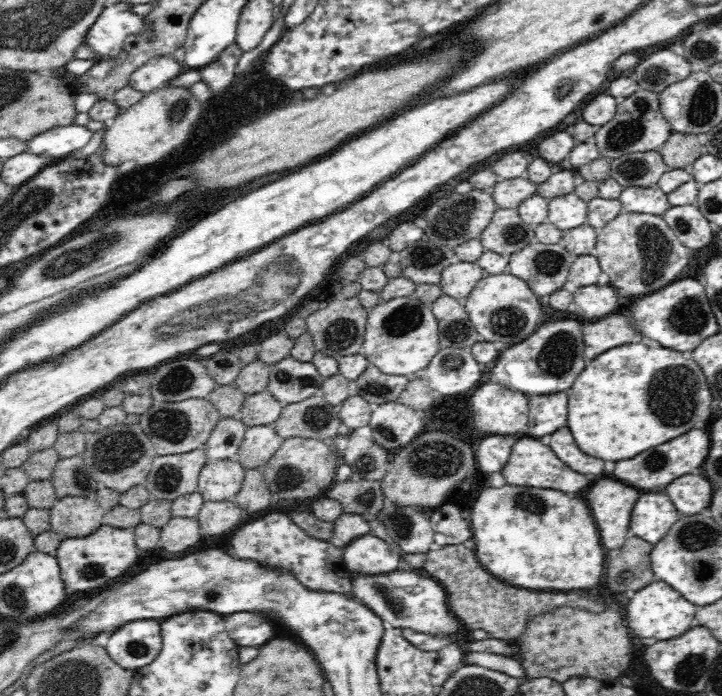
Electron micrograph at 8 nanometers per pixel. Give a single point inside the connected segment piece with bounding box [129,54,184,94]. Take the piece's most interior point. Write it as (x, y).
(155, 73)

